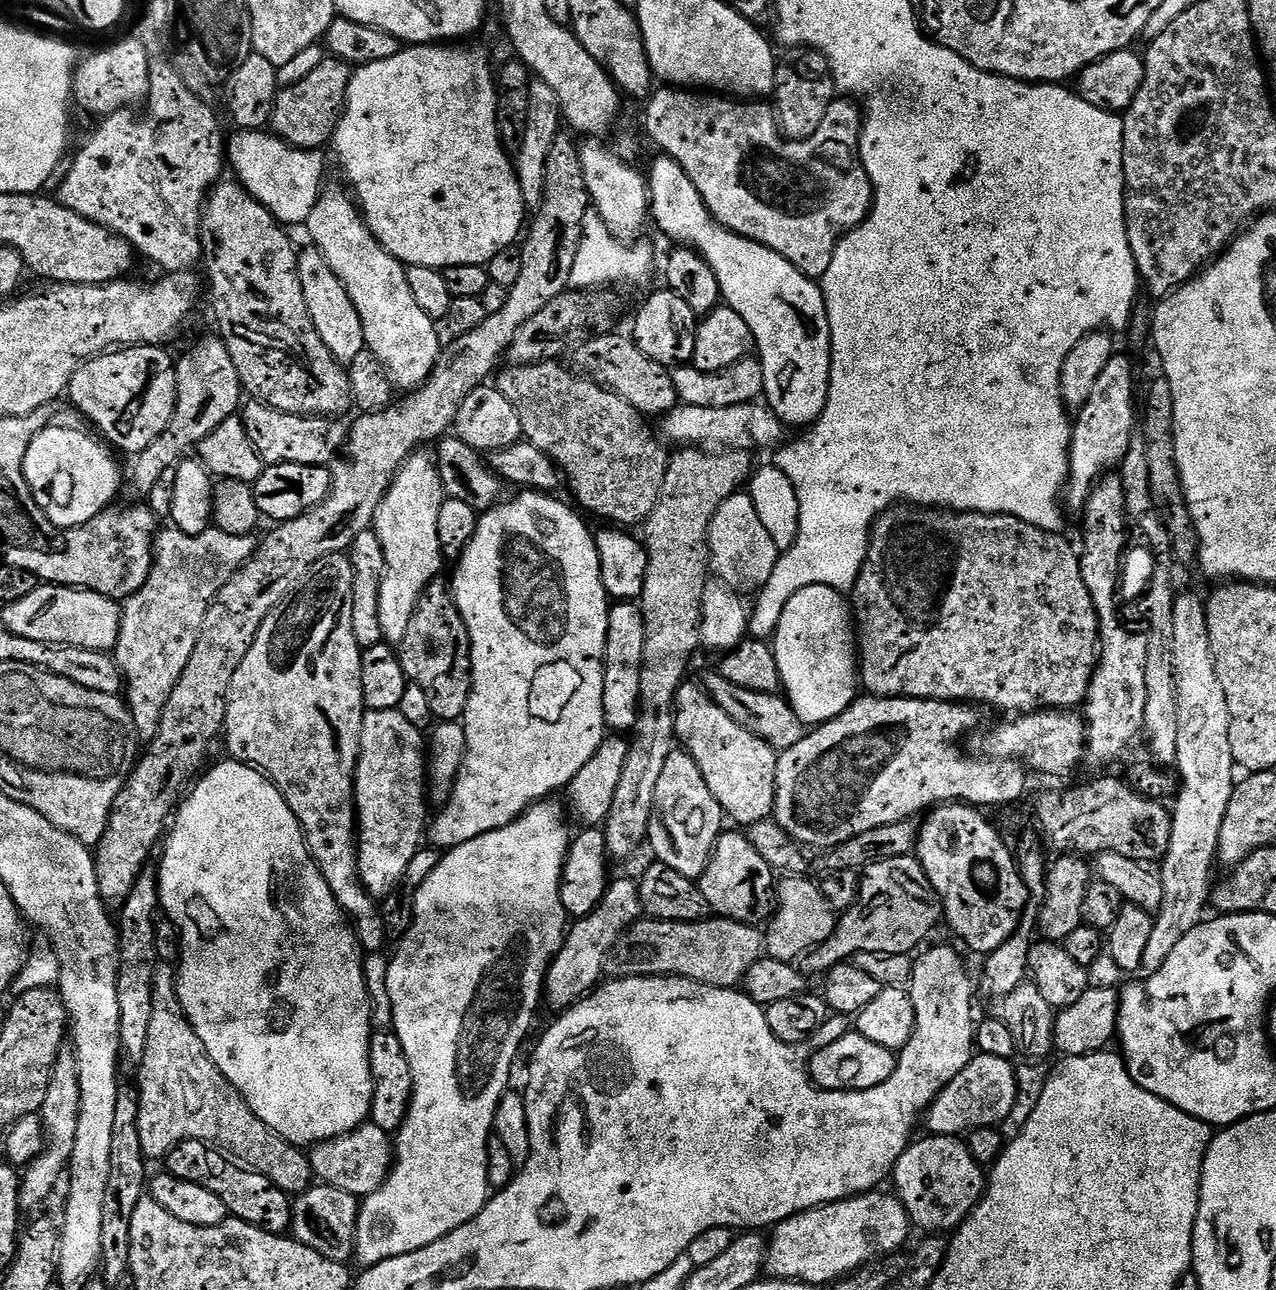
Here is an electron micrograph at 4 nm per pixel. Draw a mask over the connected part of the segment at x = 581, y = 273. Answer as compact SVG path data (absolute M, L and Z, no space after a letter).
M590 208L583 222L582 241L577 257L574 258L569 287L579 291L620 286L616 284L626 284L634 288L646 287L652 280L654 270L651 264L654 260L654 250L651 244L644 241L644 238L629 243L632 244L629 247L624 244L627 243L619 242L602 222L596 210Z

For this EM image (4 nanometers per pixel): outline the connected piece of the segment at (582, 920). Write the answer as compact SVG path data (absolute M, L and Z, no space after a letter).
M613 879L604 891L604 897L598 907L590 914L579 917L576 924L567 929L564 945L548 967L548 977L544 979L543 999L553 1008L553 1013L567 1012L580 1003L601 983L608 967L608 957L612 947L617 944L626 929L641 919L640 890L635 879Z

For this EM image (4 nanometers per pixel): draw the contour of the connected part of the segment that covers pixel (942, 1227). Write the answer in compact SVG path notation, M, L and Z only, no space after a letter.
M931 1134L925 1137L925 1140L913 1139L908 1145L892 1167L890 1180L896 1183L895 1195L900 1197L915 1227L917 1224L925 1228L923 1231L928 1234L948 1234L959 1228L980 1203L986 1187L986 1172L972 1157L963 1139Z

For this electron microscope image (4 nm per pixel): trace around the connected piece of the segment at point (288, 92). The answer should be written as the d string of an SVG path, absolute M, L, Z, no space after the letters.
M327 58L321 64L316 64L301 80L293 82L289 88L281 87L276 93L276 101L272 107L272 118L270 128L280 139L291 144L293 148L302 148L305 150L320 150L324 143L331 141L336 134L336 128L340 125L340 116L344 112L346 103L346 94L350 86L353 65L347 64L344 60Z

